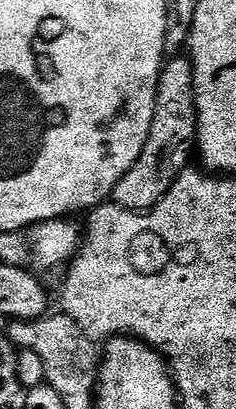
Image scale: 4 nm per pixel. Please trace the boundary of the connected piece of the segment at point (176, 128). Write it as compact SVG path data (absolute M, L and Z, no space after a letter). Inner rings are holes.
M171 57L163 64L157 81L157 97L153 109L153 125L149 125L149 141L141 149L133 169L117 181L111 190L111 199L118 207L130 211L150 211L169 193L173 181L185 170L193 159L197 147L195 126L197 105L195 104L195 82L190 58Z

